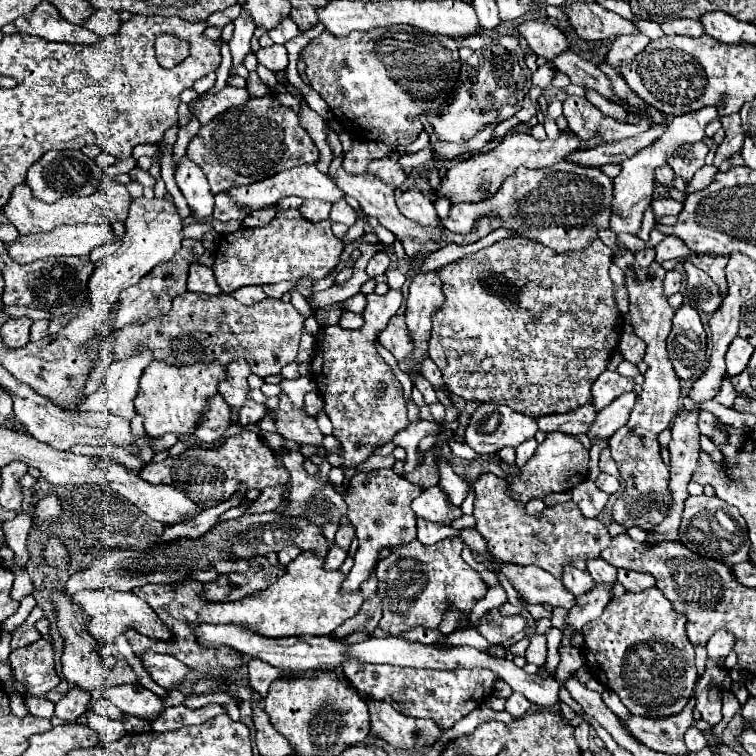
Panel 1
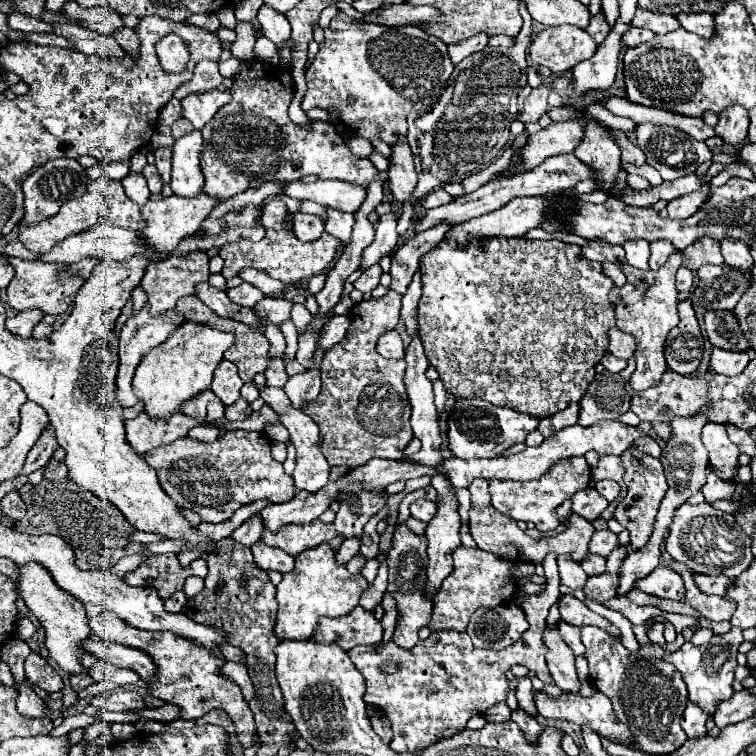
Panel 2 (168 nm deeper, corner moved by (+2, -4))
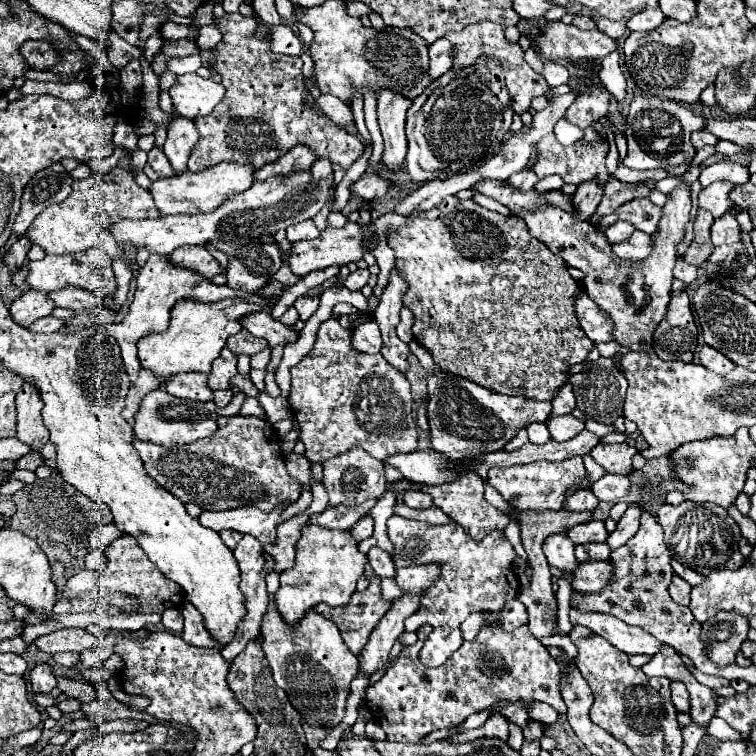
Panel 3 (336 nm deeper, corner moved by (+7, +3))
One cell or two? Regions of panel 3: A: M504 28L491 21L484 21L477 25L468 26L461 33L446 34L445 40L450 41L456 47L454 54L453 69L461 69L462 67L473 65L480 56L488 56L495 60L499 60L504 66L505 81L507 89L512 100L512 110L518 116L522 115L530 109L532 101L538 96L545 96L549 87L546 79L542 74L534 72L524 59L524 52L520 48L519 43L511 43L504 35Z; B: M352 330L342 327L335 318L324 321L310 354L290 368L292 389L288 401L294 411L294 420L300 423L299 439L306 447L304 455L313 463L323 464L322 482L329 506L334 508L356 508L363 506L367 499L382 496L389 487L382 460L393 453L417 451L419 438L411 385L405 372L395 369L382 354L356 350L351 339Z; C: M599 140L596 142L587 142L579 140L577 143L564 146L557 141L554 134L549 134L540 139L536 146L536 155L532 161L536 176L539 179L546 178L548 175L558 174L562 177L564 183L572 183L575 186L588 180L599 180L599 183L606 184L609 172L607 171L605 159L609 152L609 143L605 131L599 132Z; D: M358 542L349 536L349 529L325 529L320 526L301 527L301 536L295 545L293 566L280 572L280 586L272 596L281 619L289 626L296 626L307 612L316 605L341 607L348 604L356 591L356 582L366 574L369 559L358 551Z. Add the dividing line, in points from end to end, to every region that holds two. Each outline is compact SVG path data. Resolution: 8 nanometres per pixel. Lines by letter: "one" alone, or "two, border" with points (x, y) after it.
A: one
B: two, border (381, 460), (371, 456), (359, 446), (354, 446), (340, 454), (331, 456), (323, 464)
C: one
D: one

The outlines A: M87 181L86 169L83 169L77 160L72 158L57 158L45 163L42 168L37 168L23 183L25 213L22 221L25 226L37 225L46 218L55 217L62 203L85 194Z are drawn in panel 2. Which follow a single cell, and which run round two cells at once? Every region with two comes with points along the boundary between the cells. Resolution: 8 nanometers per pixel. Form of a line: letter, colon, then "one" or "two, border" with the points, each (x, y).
A: one

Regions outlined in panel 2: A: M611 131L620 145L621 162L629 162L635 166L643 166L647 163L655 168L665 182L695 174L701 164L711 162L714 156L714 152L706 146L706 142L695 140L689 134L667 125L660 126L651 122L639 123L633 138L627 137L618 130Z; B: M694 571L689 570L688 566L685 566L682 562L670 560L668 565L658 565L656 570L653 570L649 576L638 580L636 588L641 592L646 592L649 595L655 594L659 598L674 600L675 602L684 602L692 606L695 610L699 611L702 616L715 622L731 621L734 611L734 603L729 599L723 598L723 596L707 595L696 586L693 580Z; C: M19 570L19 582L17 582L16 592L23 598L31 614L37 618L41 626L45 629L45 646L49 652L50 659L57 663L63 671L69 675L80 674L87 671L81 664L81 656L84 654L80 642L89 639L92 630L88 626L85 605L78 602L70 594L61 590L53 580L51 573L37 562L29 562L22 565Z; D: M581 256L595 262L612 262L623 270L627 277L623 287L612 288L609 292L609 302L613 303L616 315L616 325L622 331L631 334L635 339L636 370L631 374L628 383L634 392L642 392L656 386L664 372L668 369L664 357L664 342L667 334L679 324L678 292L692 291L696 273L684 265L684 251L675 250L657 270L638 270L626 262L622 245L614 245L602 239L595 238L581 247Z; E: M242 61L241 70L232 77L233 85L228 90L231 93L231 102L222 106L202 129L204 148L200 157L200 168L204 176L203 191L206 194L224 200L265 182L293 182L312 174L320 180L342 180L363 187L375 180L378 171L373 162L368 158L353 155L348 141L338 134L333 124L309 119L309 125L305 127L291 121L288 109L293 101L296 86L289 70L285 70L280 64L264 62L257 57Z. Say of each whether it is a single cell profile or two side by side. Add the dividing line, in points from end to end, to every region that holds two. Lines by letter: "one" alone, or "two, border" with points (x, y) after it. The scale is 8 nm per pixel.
A: two, border (633, 138), (644, 155), (646, 162)
B: two, border (668, 564), (683, 582), (685, 590), (682, 601)
C: one
D: two, border (683, 265), (675, 273), (675, 286), (678, 291)
E: one

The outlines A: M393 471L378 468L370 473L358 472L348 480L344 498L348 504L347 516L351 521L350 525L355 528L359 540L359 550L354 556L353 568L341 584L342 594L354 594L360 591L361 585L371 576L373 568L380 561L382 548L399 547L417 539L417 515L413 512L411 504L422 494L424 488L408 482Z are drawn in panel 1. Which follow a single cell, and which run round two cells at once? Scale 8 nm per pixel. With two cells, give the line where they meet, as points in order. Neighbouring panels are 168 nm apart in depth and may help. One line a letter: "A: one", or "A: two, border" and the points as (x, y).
A: one

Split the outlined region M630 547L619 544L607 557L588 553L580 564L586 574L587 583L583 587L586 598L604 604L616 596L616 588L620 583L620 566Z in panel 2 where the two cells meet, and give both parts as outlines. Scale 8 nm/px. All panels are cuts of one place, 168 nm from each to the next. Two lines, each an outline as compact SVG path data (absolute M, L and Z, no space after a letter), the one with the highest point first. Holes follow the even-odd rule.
M619 544L606 557L604 574L588 577L585 587L582 589L588 600L604 604L616 596L616 588L620 583L620 566L628 554L630 554L630 547Z
M588 553L580 562L588 577L604 574L606 571L606 557Z

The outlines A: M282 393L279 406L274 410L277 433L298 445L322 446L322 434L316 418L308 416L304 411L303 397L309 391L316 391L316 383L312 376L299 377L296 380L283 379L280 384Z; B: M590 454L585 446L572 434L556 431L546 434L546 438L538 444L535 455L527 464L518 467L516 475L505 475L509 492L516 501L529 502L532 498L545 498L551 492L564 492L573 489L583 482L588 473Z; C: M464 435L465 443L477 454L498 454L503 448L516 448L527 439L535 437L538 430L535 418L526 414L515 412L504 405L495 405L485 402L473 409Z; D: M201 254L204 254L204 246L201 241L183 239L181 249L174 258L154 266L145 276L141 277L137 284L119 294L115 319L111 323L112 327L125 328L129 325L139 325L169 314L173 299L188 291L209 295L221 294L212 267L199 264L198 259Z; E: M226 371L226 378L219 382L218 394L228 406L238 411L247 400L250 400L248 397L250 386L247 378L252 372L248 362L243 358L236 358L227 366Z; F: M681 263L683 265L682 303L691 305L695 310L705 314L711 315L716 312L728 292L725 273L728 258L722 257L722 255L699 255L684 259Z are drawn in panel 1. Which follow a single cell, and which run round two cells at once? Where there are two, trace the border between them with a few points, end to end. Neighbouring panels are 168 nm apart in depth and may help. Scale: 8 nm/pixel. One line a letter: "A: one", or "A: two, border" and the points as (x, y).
A: two, border (282, 393), (288, 397), (296, 408), (303, 411)
B: one
C: one
D: two, border (197, 261), (193, 260), (187, 267), (186, 288), (188, 290)
E: one
F: two, border (689, 261), (702, 269), (712, 279), (722, 298)

